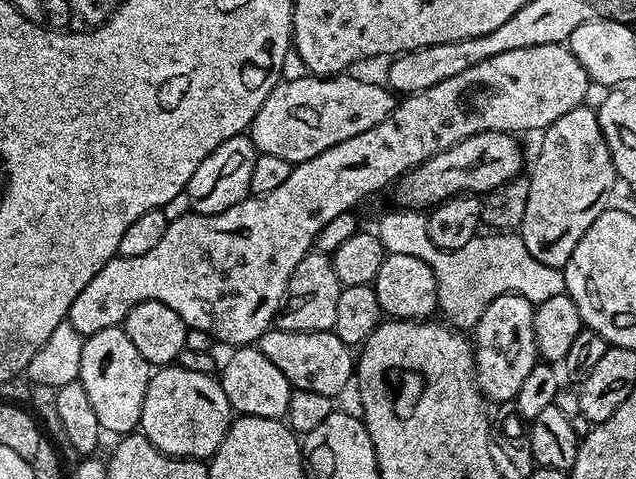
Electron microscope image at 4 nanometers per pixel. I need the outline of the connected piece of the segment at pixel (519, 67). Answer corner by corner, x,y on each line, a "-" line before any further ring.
553,42
552,44
533,46
532,48
516,48
512,52
500,52
500,56
492,56
488,60
480,60
480,64
472,64
472,68
464,68
464,72
460,72
456,76
448,76
448,80
440,80
440,84
432,84
432,88
421,90
418,94
403,97
395,105
394,111
390,113
390,116
380,120
380,124
376,124
376,128
368,128
368,132
360,132
360,136
352,136
352,140
344,140
340,144
320,152
320,156
312,156
312,160
297,163
291,169
288,180
284,180
284,184
280,184
280,188
275,188
274,191
267,194
247,196
244,201
237,202
232,208
228,208
219,214
195,214
189,212
183,215
182,218
171,221
170,227
166,229
164,236
160,239
160,244
156,244
156,248
151,248
149,252
144,252
144,256
132,256
131,258
115,256
111,258
110,261
104,264
104,268
100,268
100,272
96,272
96,276
92,276
92,280
88,280
84,292
80,292
80,296
76,296
76,300
72,300
68,320
76,328
76,332
80,332
85,336
100,332
104,328
122,326
126,321
128,312
136,304
141,302
159,302
168,308
172,308
172,312
176,312
176,316
180,316
180,320
184,320
187,328
199,329
201,332
210,334
214,342
227,342
235,348
257,343
259,336
264,331
271,329
274,315
281,308
282,301
286,299
288,276
292,276
292,271
296,269
296,264
300,264
300,260
304,260
304,256
314,250
316,236
322,231
324,224
328,224
328,220
336,220
336,216
353,211
355,209
353,206
361,198
366,198
369,194
374,194
377,190
384,189
389,182
390,185
397,183
398,179
403,174
407,174
409,170
415,170
432,156
452,148
468,136
476,136
483,132
545,130
547,126
552,125
556,120
560,120
560,116
564,116
564,112
572,112
572,108
583,105
587,101
586,93
590,89
592,89
592,83
588,72
584,72
580,60
576,60
576,56
572,56
570,47
566,44

